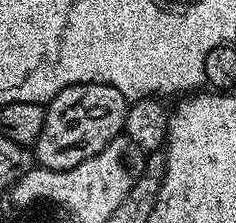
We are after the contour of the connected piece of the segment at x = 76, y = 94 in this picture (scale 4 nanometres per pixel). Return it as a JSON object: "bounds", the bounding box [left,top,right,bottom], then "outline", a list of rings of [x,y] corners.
{"bounds":[34,81,129,171],"outline":[[[99,81],[66,87],[45,108],[42,135],[38,135],[34,146],[35,164],[42,169],[66,171],[78,167],[78,163],[86,163],[86,159],[98,155],[102,147],[124,133],[129,104],[129,98],[124,97],[120,89]]]}

